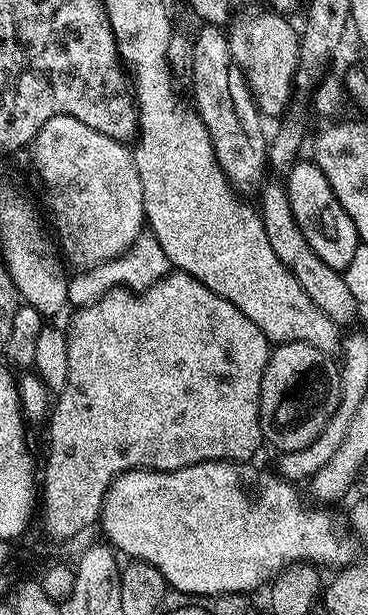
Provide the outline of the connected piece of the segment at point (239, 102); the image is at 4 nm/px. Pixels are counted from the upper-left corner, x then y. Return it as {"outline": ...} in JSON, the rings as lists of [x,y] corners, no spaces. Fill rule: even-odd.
{"outline":[[[204,25],[199,35],[194,35],[193,48],[193,72],[191,90],[195,94],[193,109],[205,124],[205,128],[211,137],[213,152],[217,156],[219,166],[223,175],[231,183],[236,191],[255,190],[258,191],[264,185],[263,173],[268,173],[269,163],[267,161],[268,135],[263,135],[263,122],[261,111],[256,106],[256,99],[251,96],[251,90],[247,87],[248,79],[243,69],[233,60],[233,52],[227,43],[226,33],[220,27]]]}

